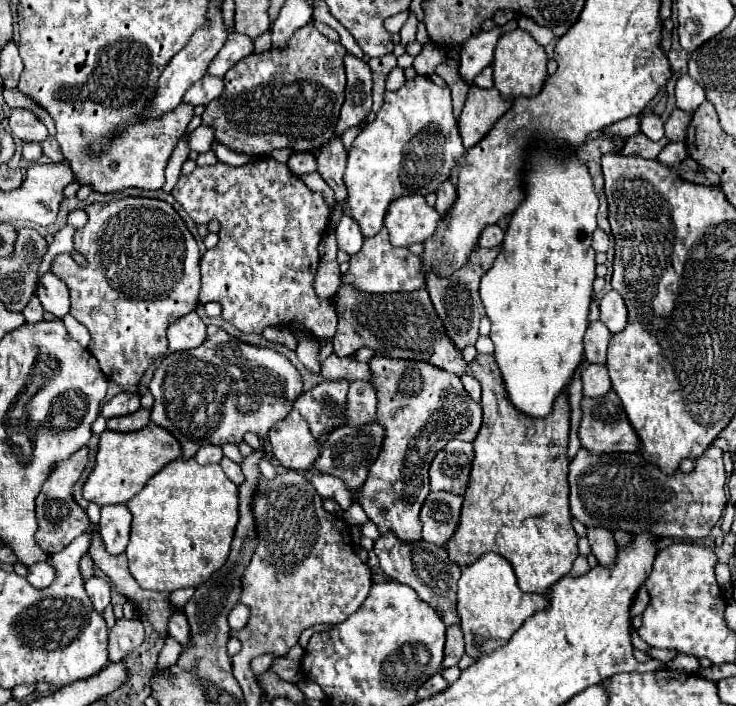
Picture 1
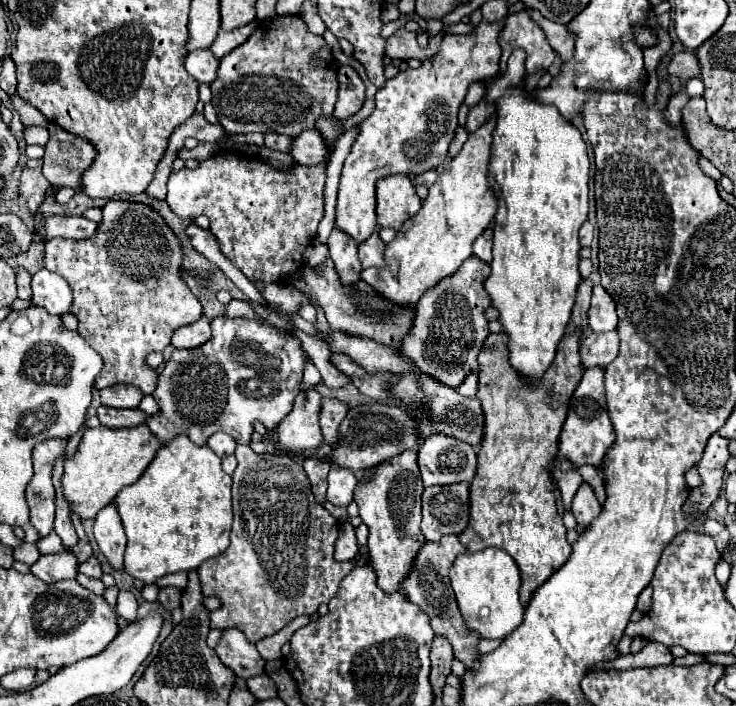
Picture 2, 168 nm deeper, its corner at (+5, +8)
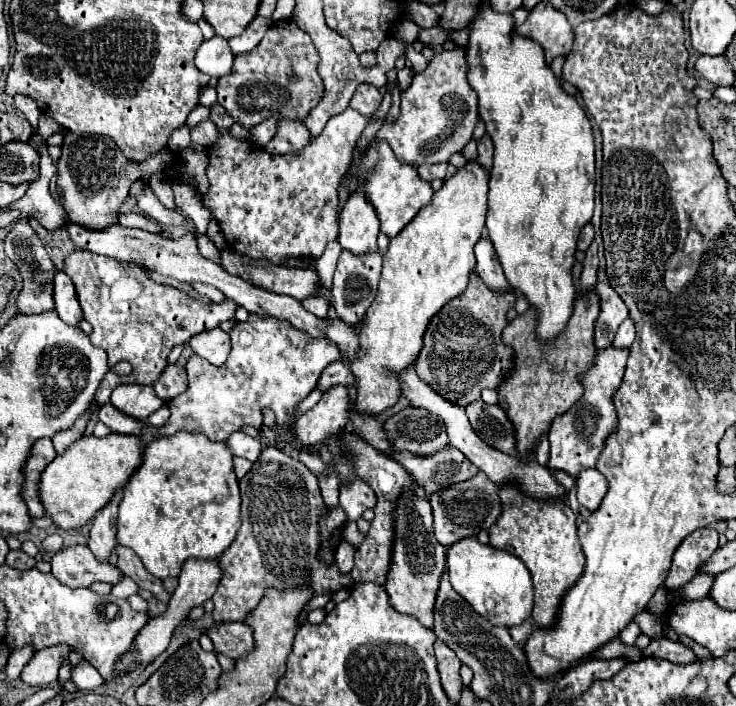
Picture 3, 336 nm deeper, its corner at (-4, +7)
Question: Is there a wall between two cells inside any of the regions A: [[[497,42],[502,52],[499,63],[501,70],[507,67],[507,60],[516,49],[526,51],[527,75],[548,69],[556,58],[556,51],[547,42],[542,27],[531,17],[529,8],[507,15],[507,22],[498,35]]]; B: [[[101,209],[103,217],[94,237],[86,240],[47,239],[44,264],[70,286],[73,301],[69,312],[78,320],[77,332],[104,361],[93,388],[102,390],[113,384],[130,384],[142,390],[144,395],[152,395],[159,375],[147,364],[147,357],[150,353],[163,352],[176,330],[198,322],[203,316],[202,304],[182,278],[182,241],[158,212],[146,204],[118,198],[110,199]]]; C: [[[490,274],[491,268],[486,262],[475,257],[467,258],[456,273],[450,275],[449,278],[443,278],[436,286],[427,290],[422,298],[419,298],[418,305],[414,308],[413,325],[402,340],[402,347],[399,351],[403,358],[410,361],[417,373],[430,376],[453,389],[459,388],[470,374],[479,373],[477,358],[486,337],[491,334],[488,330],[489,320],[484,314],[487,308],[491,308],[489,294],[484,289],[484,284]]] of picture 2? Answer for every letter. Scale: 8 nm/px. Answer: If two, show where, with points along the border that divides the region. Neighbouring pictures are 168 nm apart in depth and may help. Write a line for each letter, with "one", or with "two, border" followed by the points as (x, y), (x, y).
A: one
B: one
C: one

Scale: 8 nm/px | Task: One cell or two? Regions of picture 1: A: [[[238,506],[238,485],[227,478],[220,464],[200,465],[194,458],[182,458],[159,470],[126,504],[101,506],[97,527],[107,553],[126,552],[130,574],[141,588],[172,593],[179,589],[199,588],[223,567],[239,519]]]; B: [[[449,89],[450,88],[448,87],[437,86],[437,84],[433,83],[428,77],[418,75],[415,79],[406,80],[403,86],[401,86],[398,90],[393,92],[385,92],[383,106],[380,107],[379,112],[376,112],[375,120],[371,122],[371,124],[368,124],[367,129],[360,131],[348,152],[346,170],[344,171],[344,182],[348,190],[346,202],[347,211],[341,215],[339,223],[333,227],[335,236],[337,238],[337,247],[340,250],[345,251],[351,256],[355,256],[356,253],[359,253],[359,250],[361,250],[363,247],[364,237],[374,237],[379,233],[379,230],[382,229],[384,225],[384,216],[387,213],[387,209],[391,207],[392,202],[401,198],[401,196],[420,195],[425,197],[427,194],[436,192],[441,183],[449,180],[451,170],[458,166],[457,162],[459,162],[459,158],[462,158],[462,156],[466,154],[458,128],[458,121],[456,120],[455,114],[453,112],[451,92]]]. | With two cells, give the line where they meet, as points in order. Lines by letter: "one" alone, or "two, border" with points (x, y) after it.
A: two, border (126, 504), (132, 519), (129, 528), (129, 539), (124, 550)
B: two, border (347, 211), (355, 224), (364, 236)

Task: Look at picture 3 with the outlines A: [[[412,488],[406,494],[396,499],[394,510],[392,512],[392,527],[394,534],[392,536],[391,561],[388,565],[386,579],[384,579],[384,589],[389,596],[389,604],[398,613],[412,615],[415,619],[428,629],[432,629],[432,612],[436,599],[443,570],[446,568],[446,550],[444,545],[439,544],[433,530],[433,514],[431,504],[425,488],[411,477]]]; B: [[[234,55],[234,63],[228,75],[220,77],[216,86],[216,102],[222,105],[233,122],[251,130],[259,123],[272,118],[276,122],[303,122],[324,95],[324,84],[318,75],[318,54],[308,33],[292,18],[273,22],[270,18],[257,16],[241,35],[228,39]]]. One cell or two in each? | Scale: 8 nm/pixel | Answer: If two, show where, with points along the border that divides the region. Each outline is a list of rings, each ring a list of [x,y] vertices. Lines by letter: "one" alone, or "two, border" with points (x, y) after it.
A: one
B: two, border (273, 22), (257, 45), (251, 50), (234, 56)

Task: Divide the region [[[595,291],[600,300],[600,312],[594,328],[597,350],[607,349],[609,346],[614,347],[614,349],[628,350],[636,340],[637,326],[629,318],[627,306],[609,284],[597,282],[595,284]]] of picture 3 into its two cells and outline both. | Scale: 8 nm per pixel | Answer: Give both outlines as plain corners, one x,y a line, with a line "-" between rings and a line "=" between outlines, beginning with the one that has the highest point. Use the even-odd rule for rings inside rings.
597,282
595,291
600,300
600,312
594,328
595,346
597,350
603,350
612,346
616,331
629,318
629,312
623,299
609,284
=
631,318
623,321
616,331
615,338
612,340
614,349
628,350
636,340
637,326

